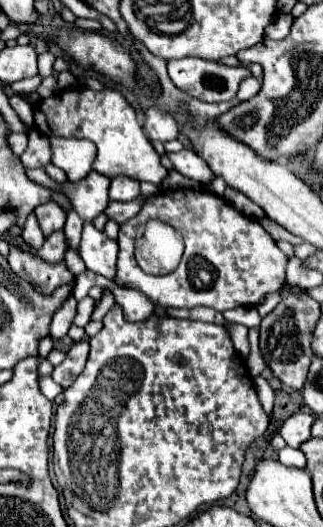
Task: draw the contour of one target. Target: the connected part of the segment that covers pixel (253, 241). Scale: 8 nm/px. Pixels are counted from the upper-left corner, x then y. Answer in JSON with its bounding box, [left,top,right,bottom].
[114,190,288,312]

